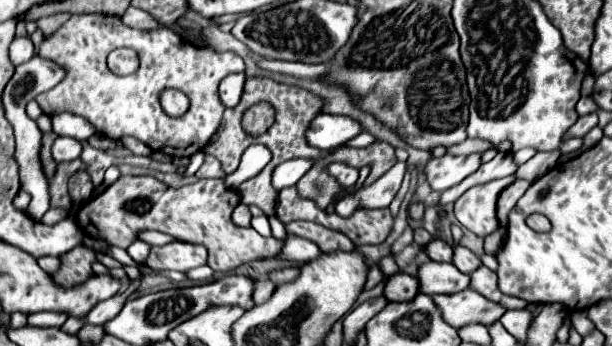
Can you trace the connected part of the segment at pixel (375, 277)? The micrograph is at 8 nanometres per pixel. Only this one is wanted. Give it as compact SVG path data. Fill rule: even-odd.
M374 263L371 266L363 290L371 289L383 280L383 274L381 273L381 270L378 267L379 265L377 265L377 263Z

